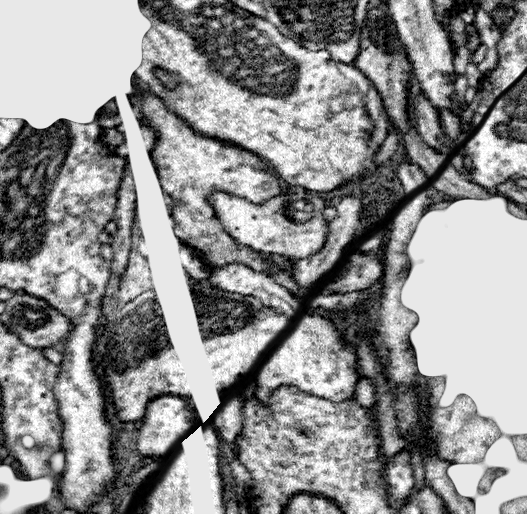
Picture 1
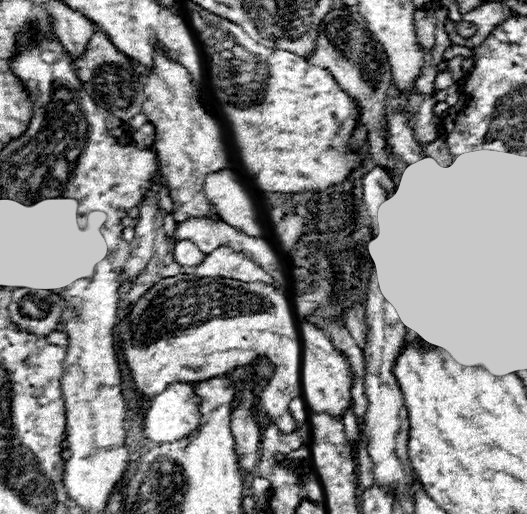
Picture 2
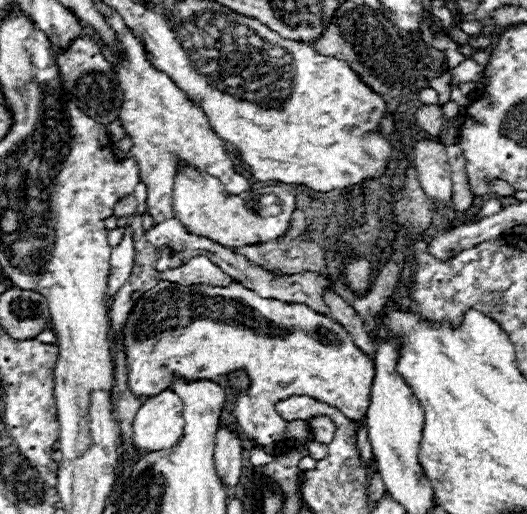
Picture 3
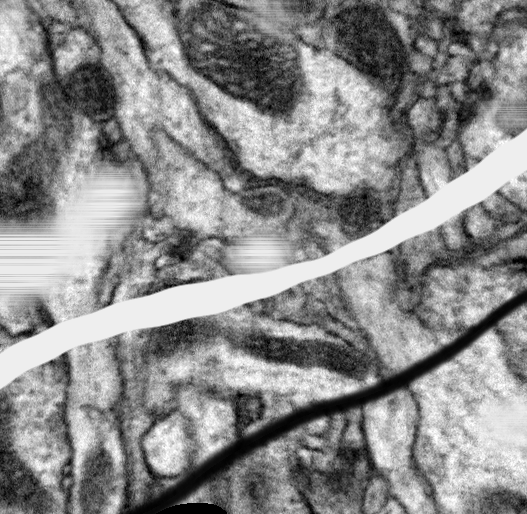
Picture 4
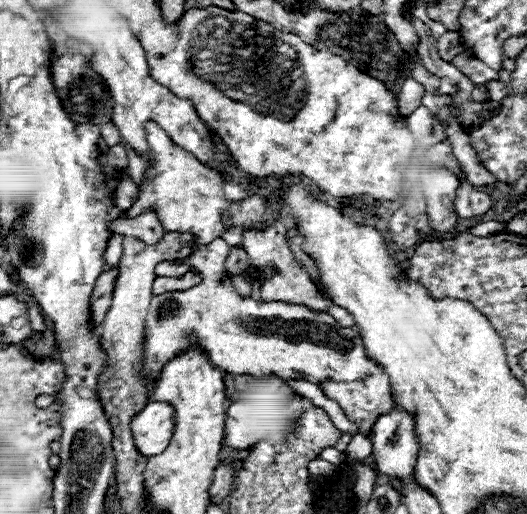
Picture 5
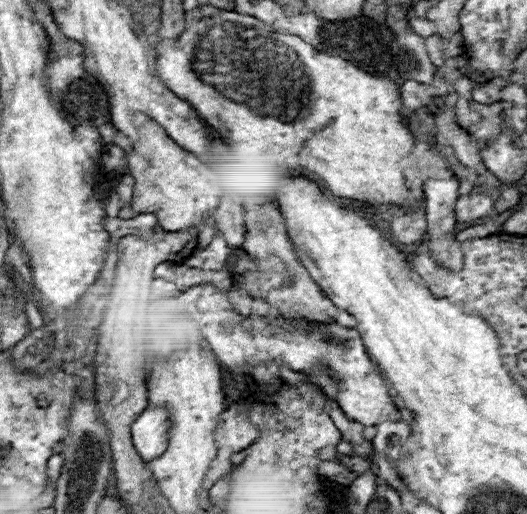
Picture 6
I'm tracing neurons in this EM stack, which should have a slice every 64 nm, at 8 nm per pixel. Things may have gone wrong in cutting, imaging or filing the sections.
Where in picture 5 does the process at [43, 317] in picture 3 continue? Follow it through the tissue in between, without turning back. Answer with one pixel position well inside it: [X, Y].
[8, 317]

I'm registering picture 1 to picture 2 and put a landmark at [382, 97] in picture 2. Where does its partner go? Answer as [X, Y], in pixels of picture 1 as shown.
[415, 96]

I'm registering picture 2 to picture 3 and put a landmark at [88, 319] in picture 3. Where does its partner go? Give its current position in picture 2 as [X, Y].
[95, 317]

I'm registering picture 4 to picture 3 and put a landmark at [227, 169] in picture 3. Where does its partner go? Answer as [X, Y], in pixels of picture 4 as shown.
[226, 166]

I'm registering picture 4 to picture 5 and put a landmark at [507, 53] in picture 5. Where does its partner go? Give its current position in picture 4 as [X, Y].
[502, 40]

